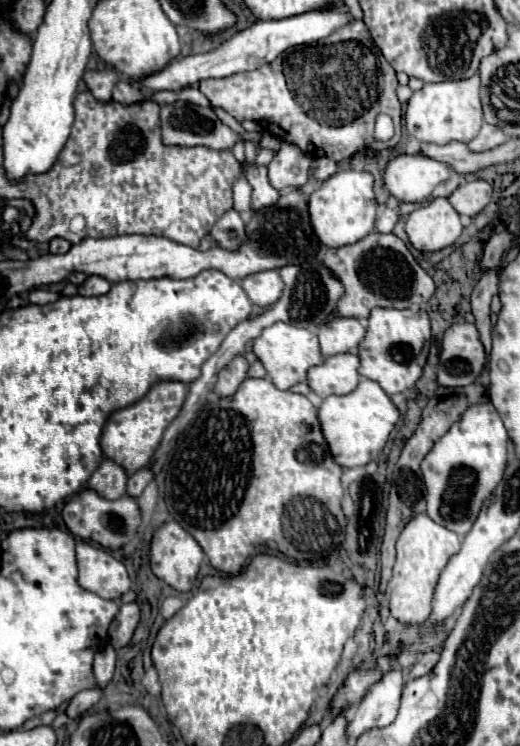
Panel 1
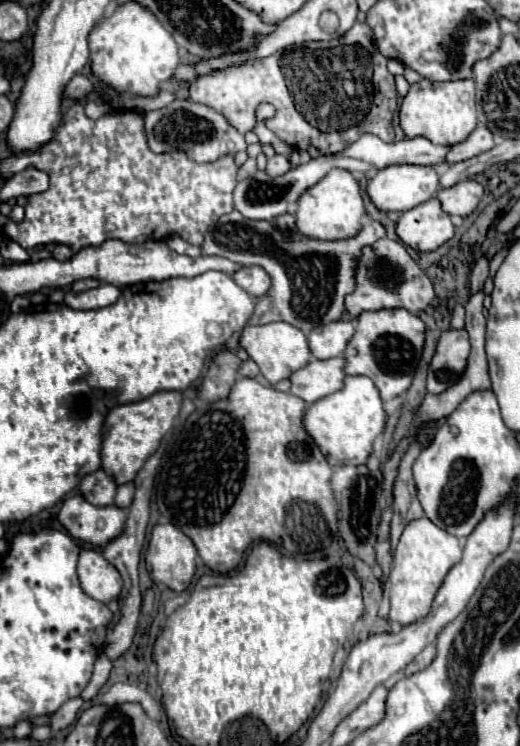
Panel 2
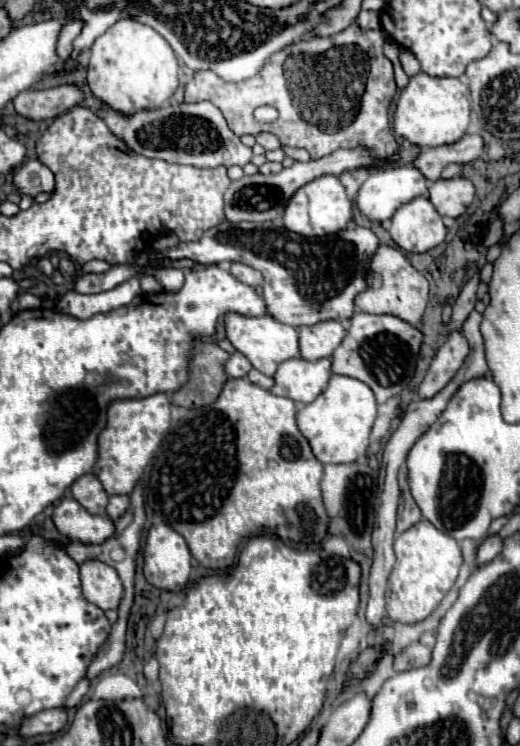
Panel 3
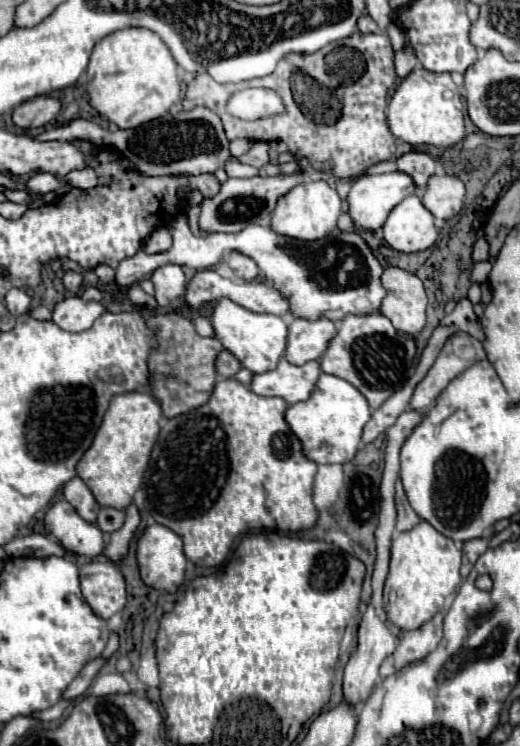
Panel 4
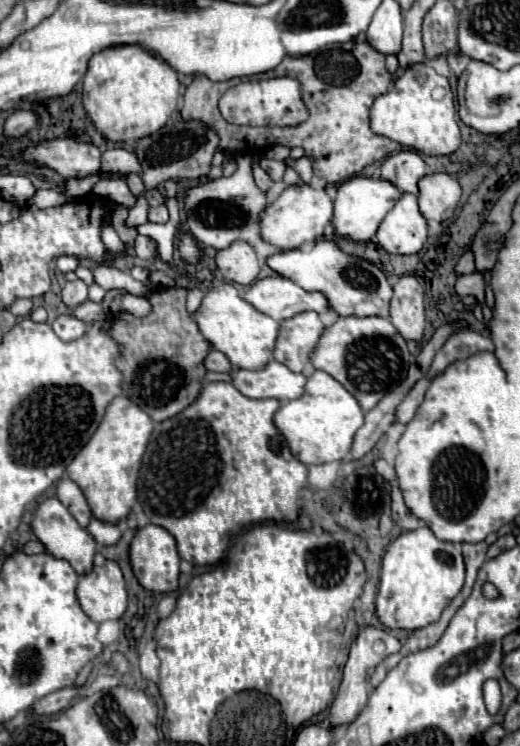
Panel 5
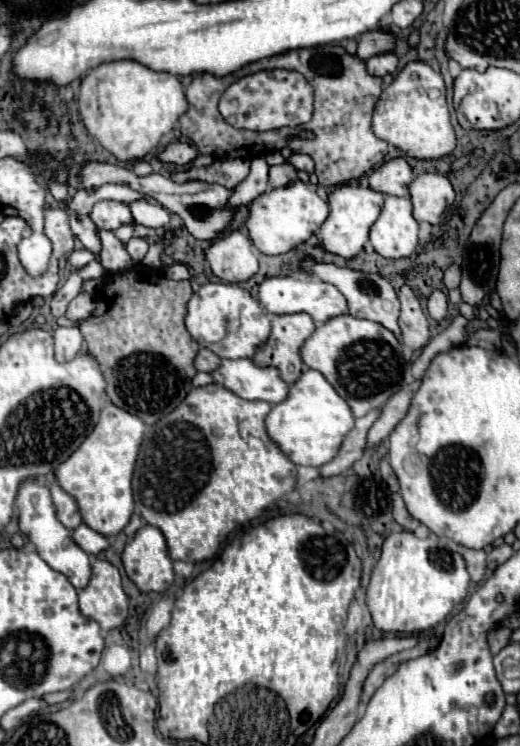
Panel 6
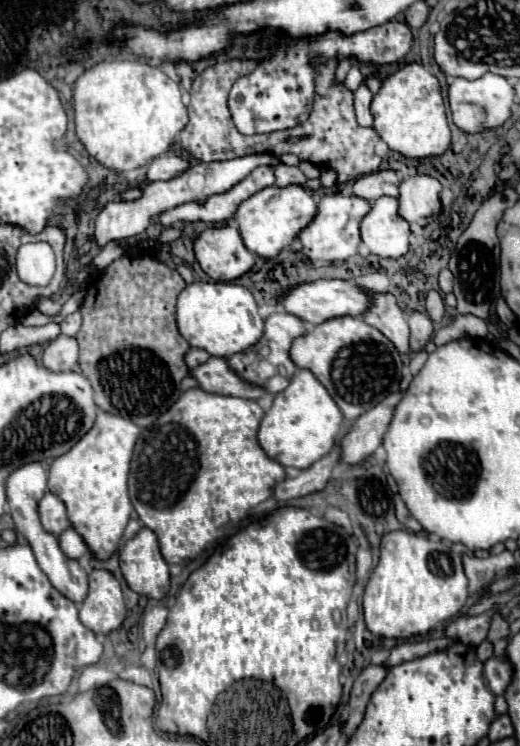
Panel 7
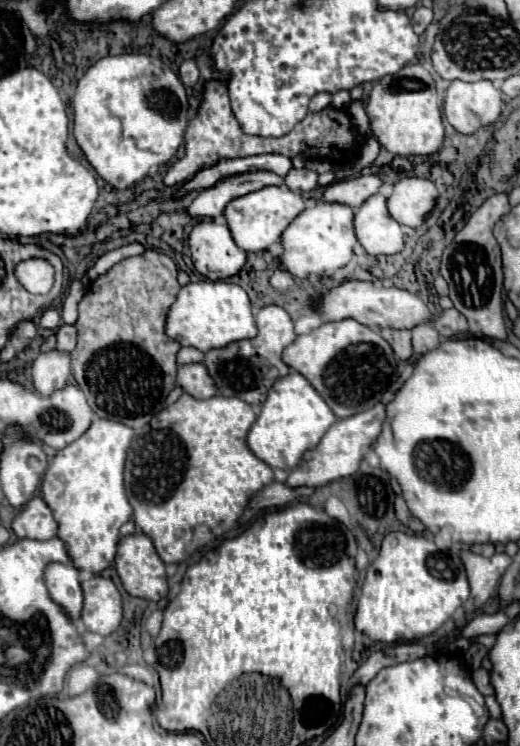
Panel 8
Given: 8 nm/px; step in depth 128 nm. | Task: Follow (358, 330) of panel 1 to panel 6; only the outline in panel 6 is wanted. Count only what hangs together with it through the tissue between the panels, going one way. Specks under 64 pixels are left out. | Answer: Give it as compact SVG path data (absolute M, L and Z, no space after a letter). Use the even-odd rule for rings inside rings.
M282 314L282 316L274 316L272 320L272 334L266 342L266 346L254 356L254 360L260 366L276 366L282 374L282 378L292 384L300 378L302 370L304 370L304 362L300 358L300 346L312 336L312 332L316 330L316 322L308 316L308 314Z

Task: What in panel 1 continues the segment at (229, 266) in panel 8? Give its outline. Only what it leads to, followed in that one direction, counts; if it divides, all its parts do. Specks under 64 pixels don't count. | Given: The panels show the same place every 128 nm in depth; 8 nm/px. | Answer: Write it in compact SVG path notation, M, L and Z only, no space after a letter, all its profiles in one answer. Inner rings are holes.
M264 270L250 274L240 282L240 286L246 290L248 298L260 308L272 306L282 296L282 288L284 288L278 270Z

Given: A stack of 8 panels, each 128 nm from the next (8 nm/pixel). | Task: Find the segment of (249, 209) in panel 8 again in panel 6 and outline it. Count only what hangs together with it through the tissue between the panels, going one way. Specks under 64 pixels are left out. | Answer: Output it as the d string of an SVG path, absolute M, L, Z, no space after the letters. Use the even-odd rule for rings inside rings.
M294 180L282 188L268 190L258 196L250 206L250 216L246 220L246 228L250 232L252 244L264 254L284 254L306 242L328 218L328 202L320 198L312 188L308 188L302 180Z

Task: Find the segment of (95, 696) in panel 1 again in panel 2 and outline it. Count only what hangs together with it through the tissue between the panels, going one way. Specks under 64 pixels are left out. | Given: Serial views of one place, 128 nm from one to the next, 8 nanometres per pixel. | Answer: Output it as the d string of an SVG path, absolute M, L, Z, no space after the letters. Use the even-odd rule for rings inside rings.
M78 696L78 698L72 698L70 702L64 702L54 714L52 714L52 730L62 730L66 726L70 726L74 720L76 720L76 714L78 710L84 706L84 700Z

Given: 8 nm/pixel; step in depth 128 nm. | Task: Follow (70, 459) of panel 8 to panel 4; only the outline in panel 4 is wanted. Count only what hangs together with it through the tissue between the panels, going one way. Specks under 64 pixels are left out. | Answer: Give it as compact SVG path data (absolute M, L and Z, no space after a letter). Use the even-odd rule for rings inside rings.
M148 392L116 394L110 400L104 422L98 428L90 450L82 456L78 464L78 476L94 492L100 506L124 510L132 502L132 496L138 490L144 470L148 466L152 446L158 438L160 418L162 408L158 406L158 400Z

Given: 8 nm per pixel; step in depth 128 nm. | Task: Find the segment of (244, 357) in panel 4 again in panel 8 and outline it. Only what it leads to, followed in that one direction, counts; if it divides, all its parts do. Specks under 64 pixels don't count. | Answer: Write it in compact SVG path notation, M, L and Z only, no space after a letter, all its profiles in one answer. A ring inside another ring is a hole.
M202 280L184 286L168 312L166 332L182 346L194 346L200 352L222 348L230 342L254 338L258 334L248 294L238 284L228 284L222 280Z

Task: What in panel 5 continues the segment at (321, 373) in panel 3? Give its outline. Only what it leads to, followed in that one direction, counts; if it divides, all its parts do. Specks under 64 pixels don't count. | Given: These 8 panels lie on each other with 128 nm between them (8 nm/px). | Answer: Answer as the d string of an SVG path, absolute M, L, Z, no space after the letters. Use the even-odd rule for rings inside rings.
M272 360L262 370L234 370L234 386L248 398L276 398L280 402L296 400L304 394L306 376L292 372Z

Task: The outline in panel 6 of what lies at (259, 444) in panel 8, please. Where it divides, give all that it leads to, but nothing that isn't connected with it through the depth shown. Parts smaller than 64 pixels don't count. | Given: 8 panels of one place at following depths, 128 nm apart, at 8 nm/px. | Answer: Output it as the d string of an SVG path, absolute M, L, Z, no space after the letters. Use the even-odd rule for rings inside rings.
M306 370L300 380L294 382L290 396L270 410L266 416L266 428L268 436L294 464L322 466L338 454L342 438L354 428L354 416L348 402L318 370Z

